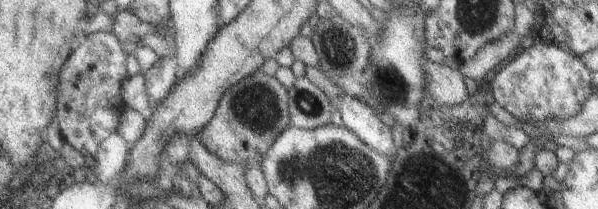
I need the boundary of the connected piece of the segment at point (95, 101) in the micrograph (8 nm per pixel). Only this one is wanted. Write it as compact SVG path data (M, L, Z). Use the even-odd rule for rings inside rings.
M98 31L88 34L82 44L78 44L57 72L57 83L54 89L55 111L53 121L59 128L64 142L75 151L86 156L93 156L101 140L115 131L121 112L126 109L119 97L121 82L127 77L125 60L129 54L121 47L117 36L112 31Z

